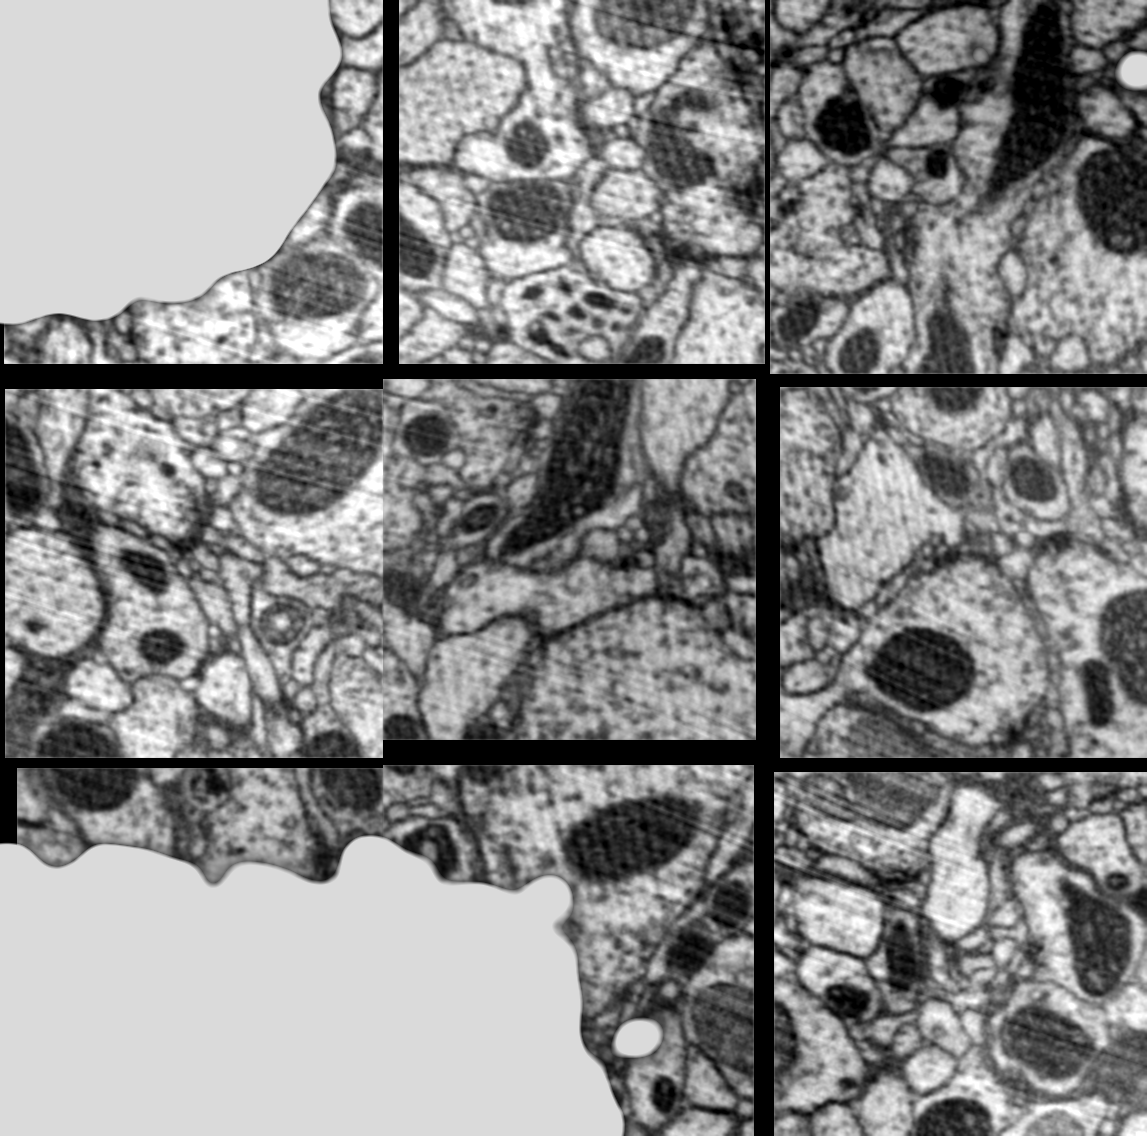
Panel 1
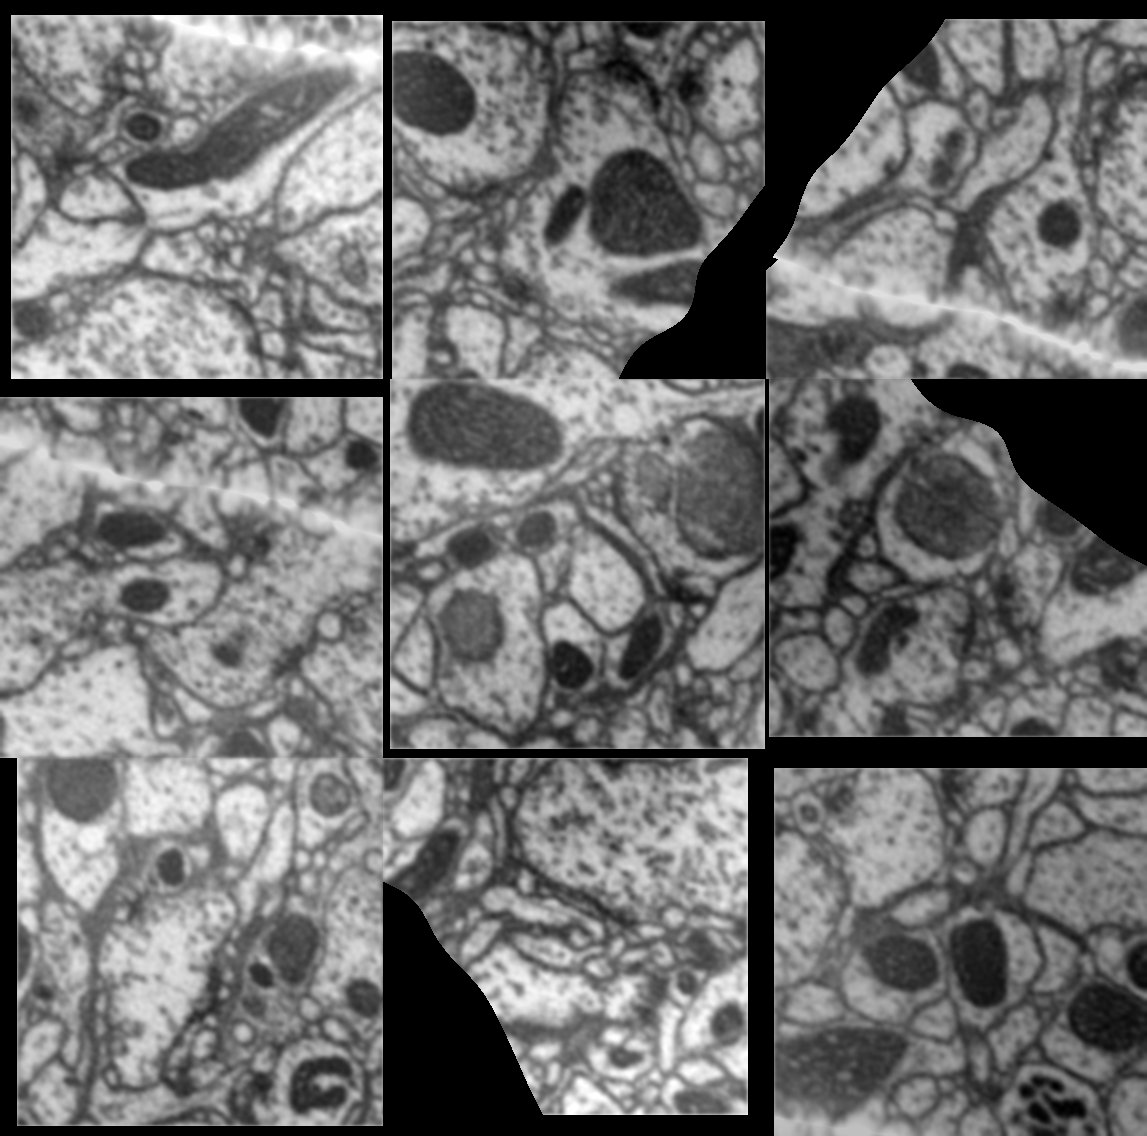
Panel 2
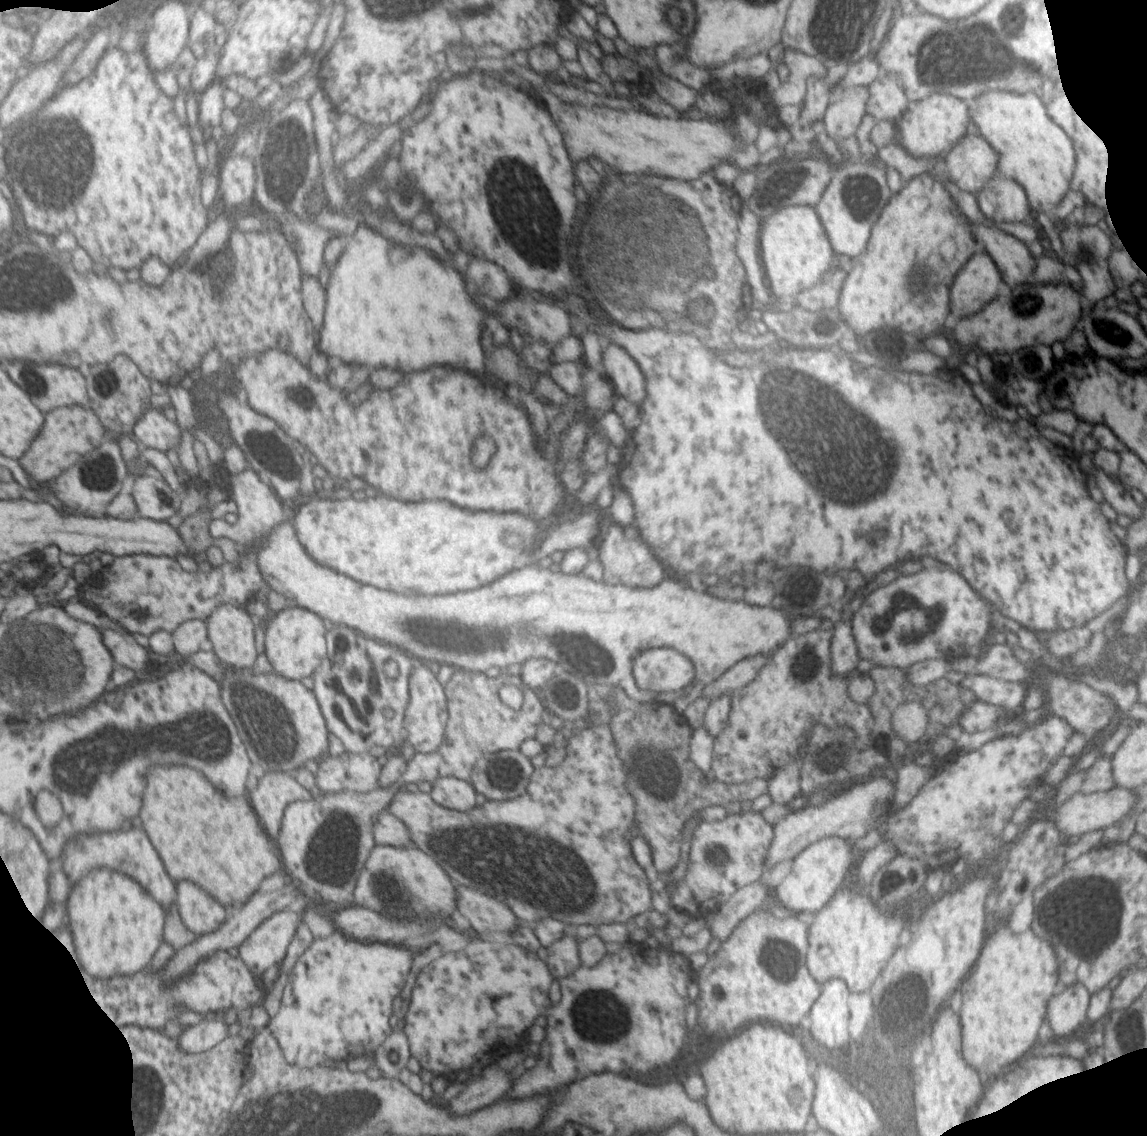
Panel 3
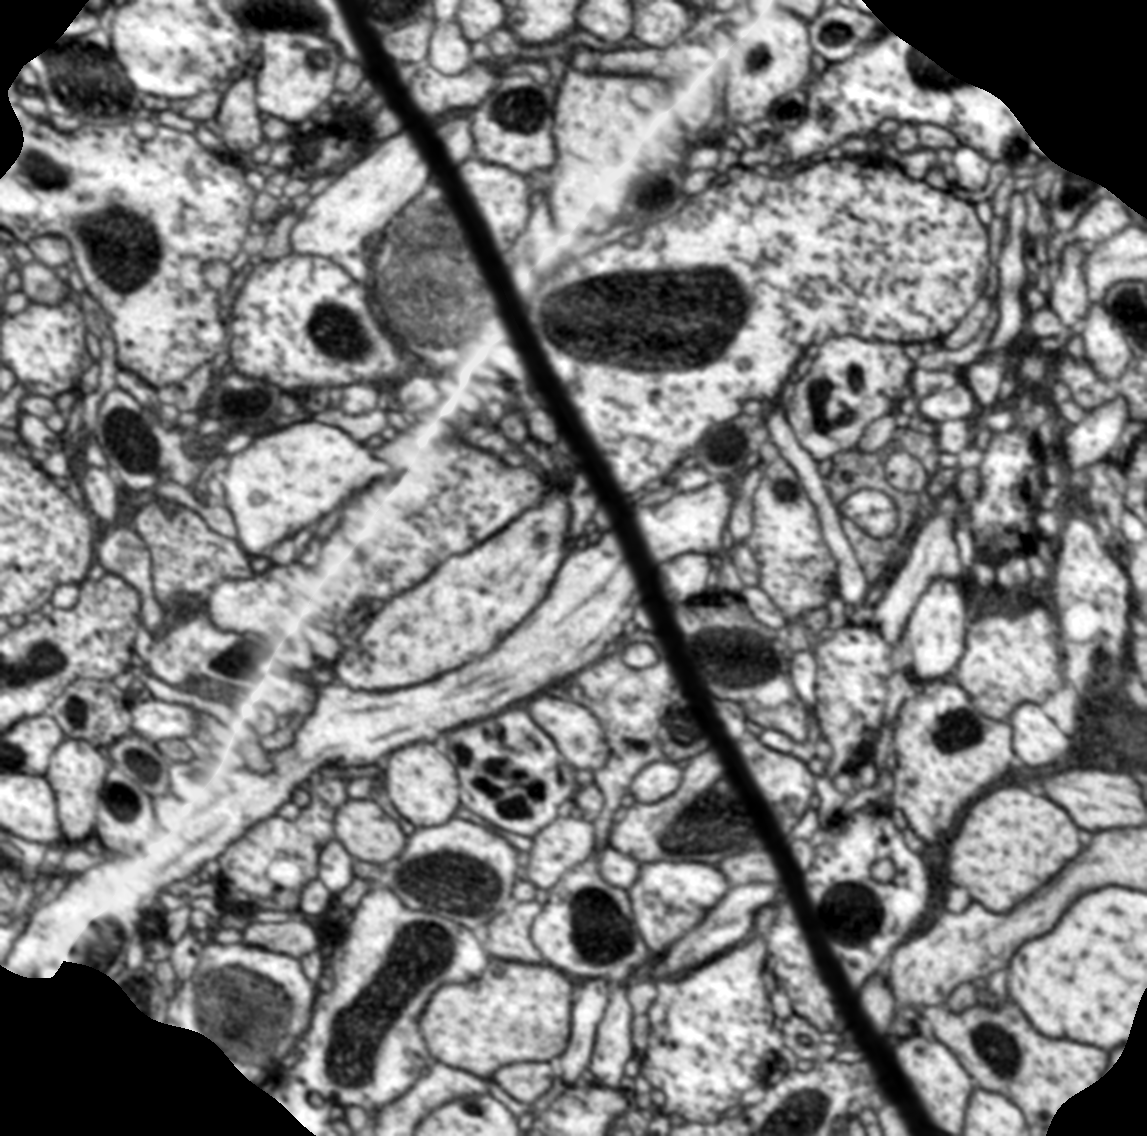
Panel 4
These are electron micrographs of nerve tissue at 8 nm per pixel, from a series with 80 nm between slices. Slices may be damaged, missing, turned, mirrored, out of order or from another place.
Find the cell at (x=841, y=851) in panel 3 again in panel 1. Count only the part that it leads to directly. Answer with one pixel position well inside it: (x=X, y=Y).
(x=224, y=687)

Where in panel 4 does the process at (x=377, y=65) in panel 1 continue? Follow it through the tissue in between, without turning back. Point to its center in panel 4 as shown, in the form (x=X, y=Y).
(x=394, y=1128)

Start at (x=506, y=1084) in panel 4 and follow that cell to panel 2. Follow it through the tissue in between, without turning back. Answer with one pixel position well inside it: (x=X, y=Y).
(x=1054, y=825)

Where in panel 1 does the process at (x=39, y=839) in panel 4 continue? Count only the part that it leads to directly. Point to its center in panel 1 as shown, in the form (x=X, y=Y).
(x=949, y=38)

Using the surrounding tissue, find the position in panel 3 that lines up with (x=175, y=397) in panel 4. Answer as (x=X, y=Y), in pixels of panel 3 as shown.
(x=344, y=138)

